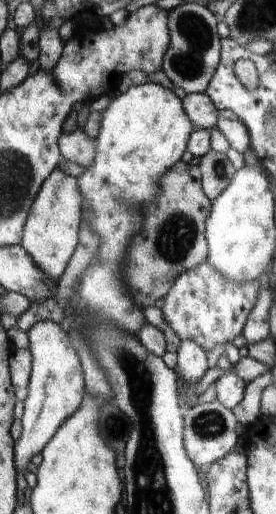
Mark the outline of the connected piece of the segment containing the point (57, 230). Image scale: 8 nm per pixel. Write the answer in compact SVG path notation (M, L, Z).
M56 168L44 180L28 214L20 245L34 263L54 281L60 279L78 245L79 225L83 213L82 200L77 178Z

